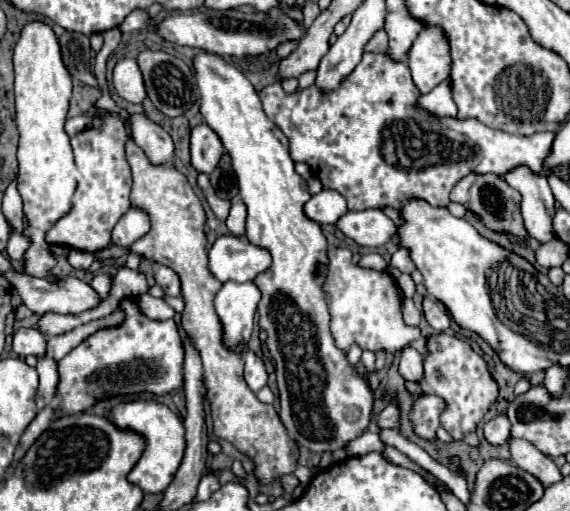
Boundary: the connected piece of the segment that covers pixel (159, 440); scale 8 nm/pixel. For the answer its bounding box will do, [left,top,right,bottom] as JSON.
[108,399,184,493]

